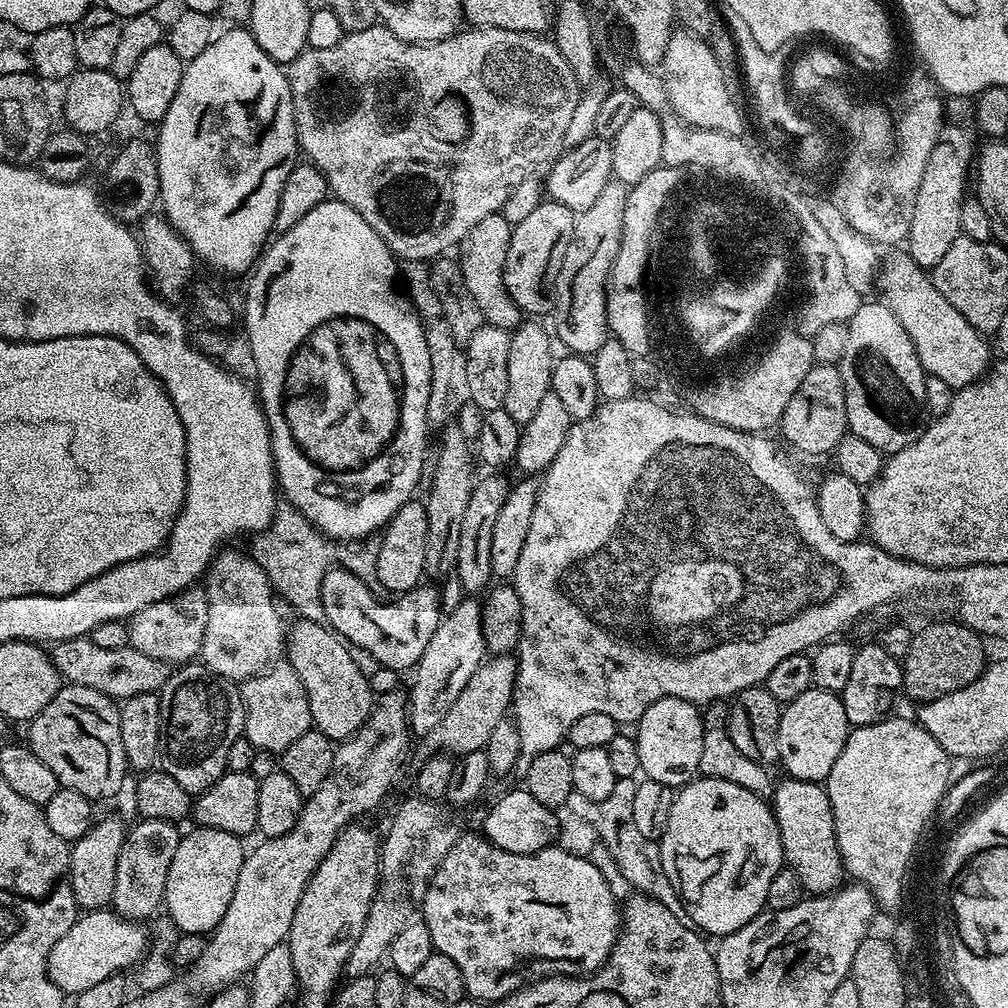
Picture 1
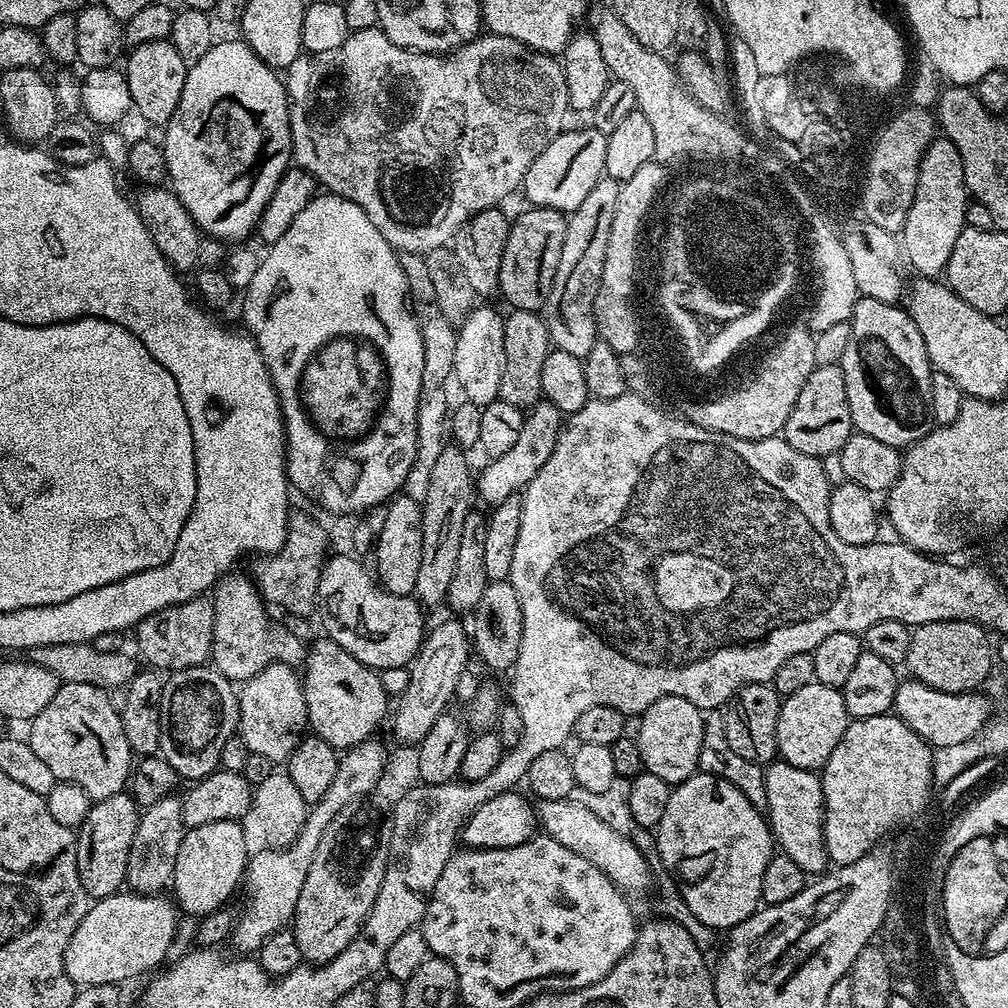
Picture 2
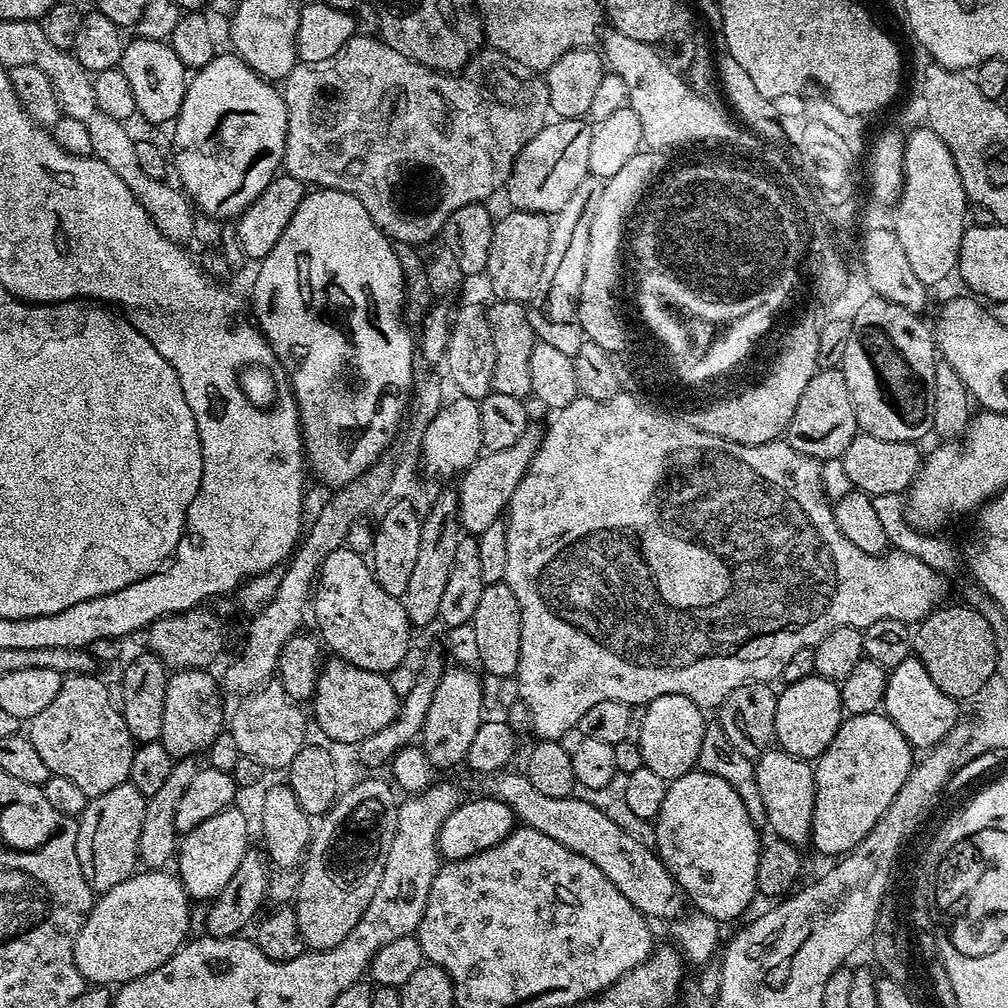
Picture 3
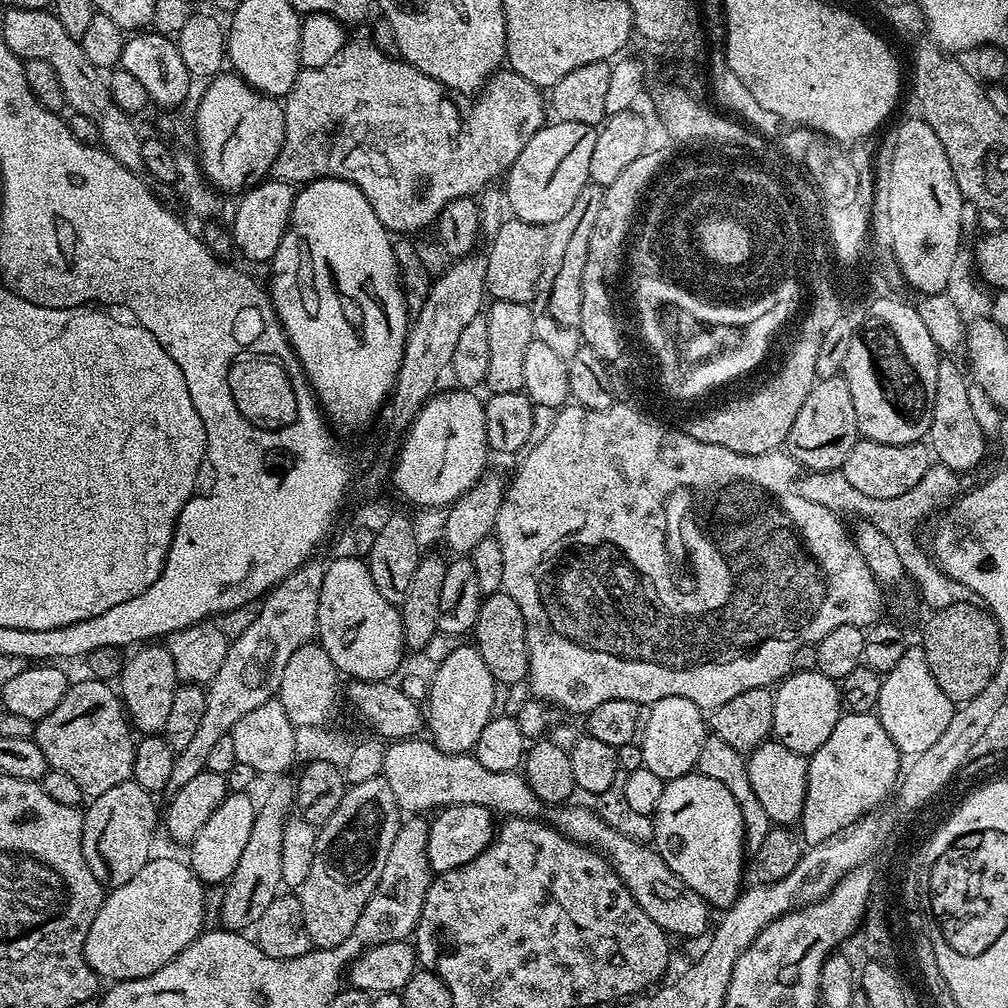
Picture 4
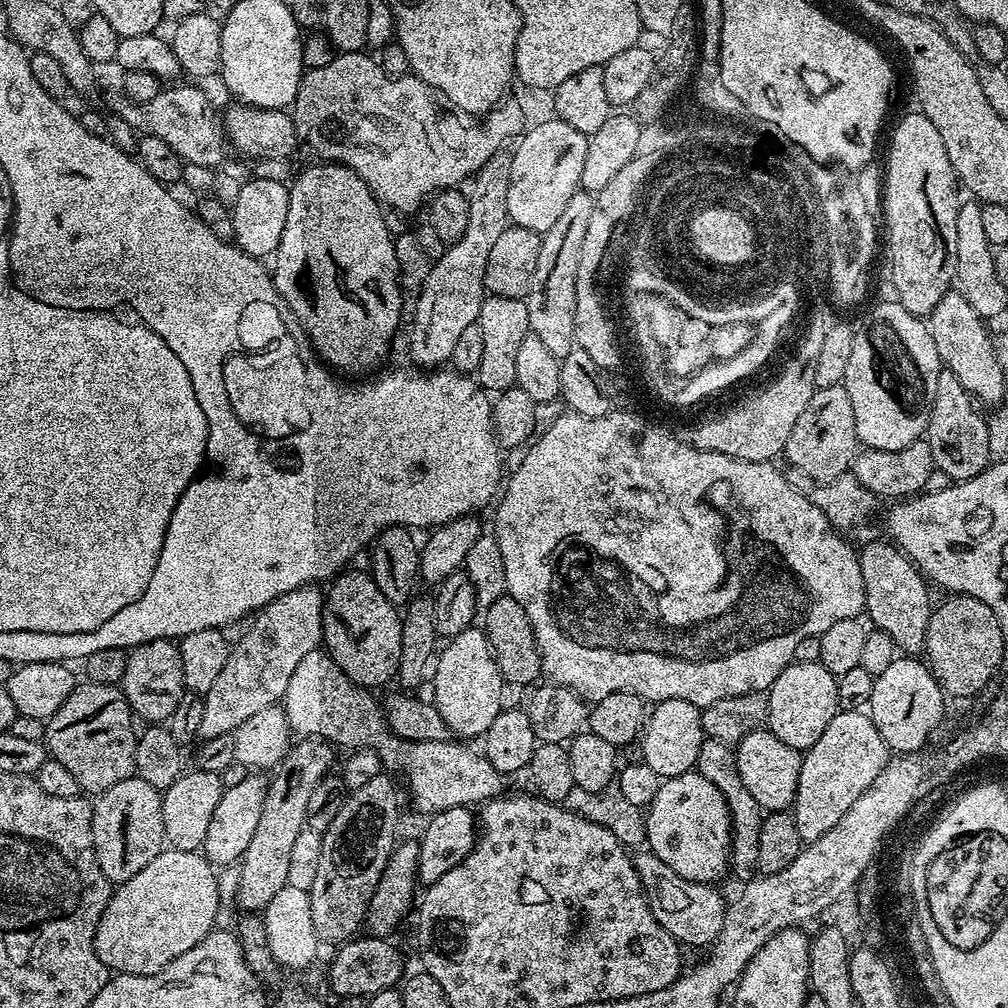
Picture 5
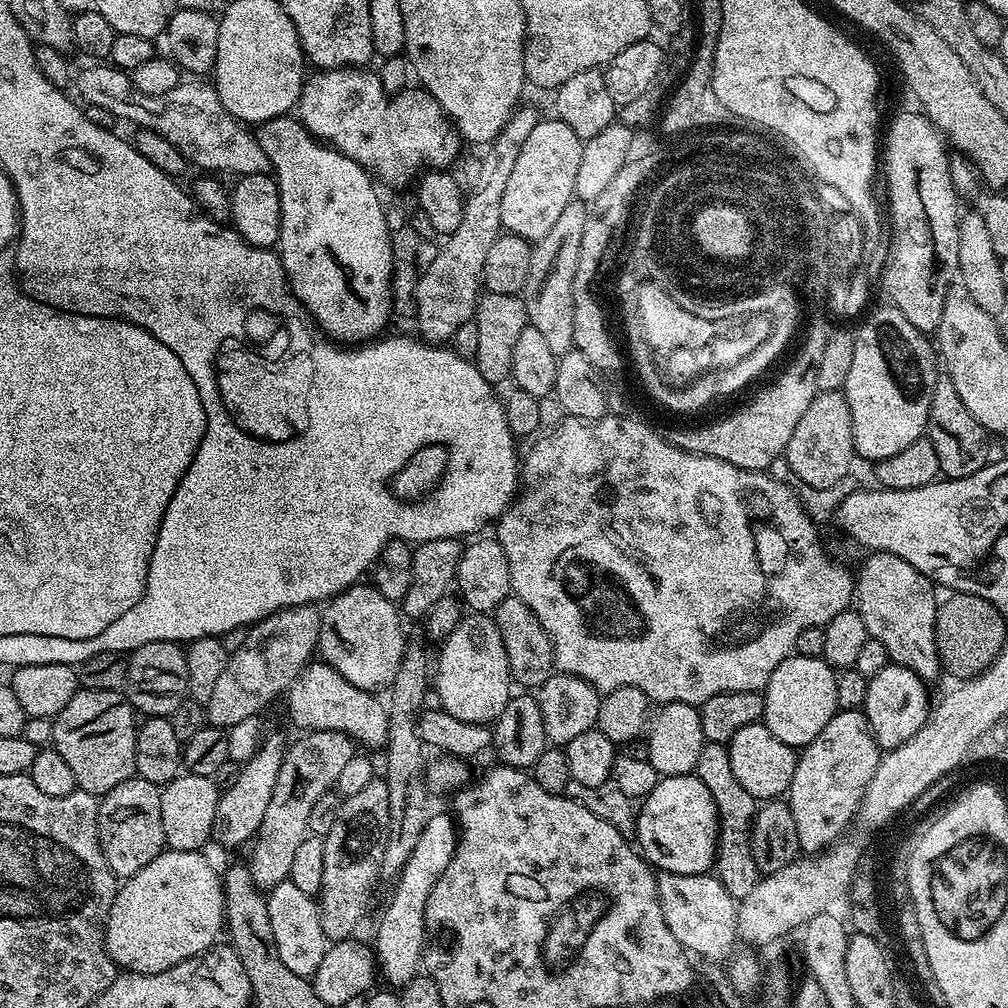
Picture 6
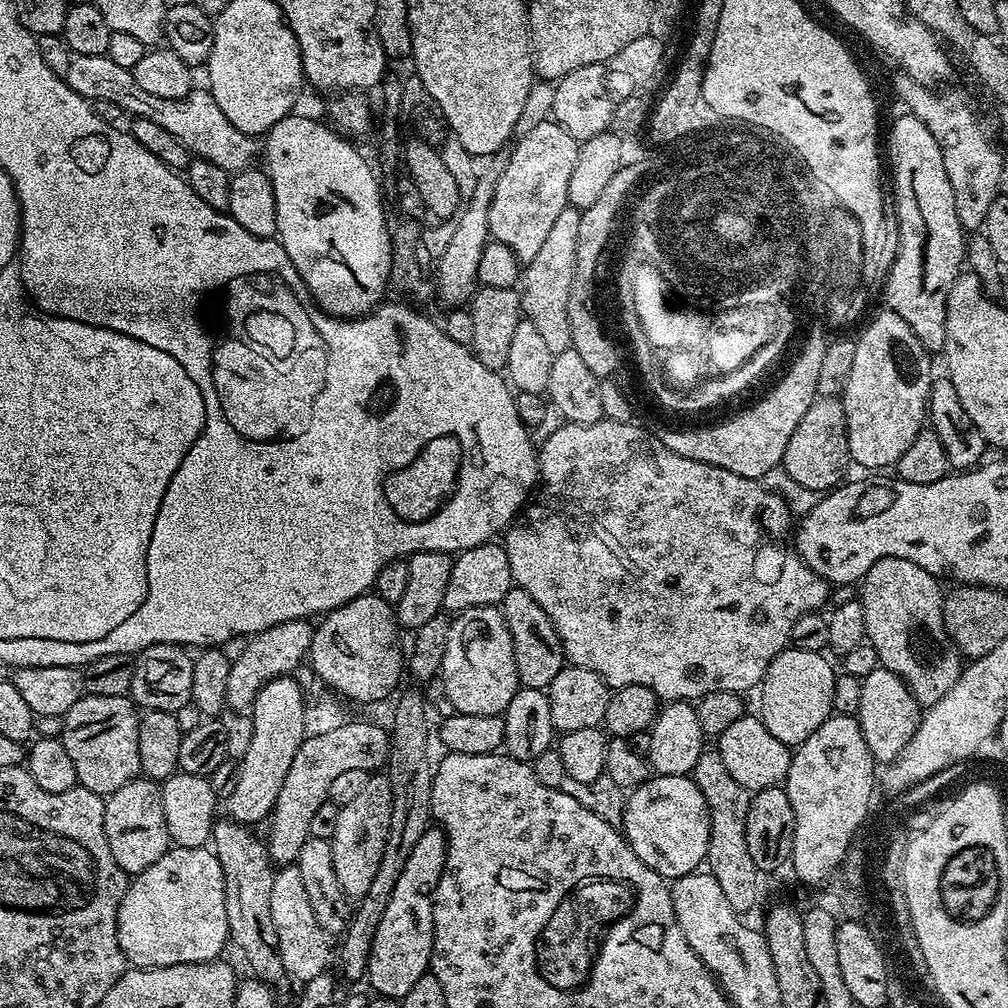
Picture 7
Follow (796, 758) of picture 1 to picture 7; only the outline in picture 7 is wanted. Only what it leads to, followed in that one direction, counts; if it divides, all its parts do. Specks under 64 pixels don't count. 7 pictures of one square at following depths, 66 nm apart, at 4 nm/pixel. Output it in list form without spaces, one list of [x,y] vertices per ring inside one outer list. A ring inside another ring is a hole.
[[[789,646],[770,662],[768,672],[758,688],[758,715],[764,721],[766,730],[770,730],[770,734],[774,734],[778,742],[798,746],[833,715],[832,699],[838,672],[837,669],[832,669],[832,664],[826,657],[824,652]]]

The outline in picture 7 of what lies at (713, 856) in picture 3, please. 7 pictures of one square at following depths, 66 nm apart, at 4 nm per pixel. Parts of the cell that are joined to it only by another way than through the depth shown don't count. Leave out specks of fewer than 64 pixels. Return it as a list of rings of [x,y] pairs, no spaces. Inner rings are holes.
[[[653,775],[645,784],[627,793],[622,831],[634,854],[638,854],[638,858],[642,858],[642,862],[646,862],[650,870],[654,870],[669,881],[677,880],[680,876],[697,871],[705,863],[710,842],[710,818],[706,798],[702,798],[702,790],[698,790],[691,775]]]

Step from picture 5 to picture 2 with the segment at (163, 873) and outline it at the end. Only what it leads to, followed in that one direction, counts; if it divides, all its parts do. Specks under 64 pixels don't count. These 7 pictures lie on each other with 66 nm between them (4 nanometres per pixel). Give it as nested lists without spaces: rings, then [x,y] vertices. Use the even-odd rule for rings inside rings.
[[[121,890],[112,896],[99,897],[89,907],[82,922],[78,922],[78,926],[64,950],[64,975],[70,977],[72,983],[77,986],[123,985],[124,980],[132,980],[135,976],[142,975],[143,972],[151,973],[153,970],[159,969],[169,959],[169,957],[167,958],[168,951],[171,950],[172,943],[176,940],[176,916],[178,917],[177,905],[167,895],[165,896],[164,894]]]

